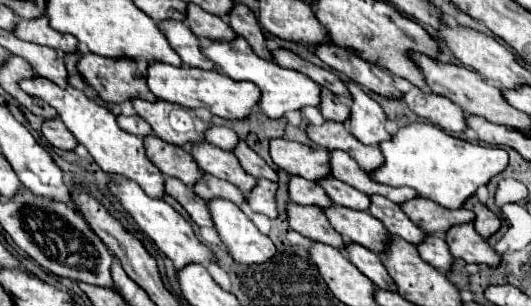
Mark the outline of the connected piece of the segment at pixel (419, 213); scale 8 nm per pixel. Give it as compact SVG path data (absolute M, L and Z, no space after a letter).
M414 197L406 203L402 203L402 211L408 215L408 219L412 223L418 223L418 227L422 227L424 231L434 233L434 235L442 235L452 225L470 223L474 219L474 213L464 207L452 211L452 209L444 209L424 197Z

